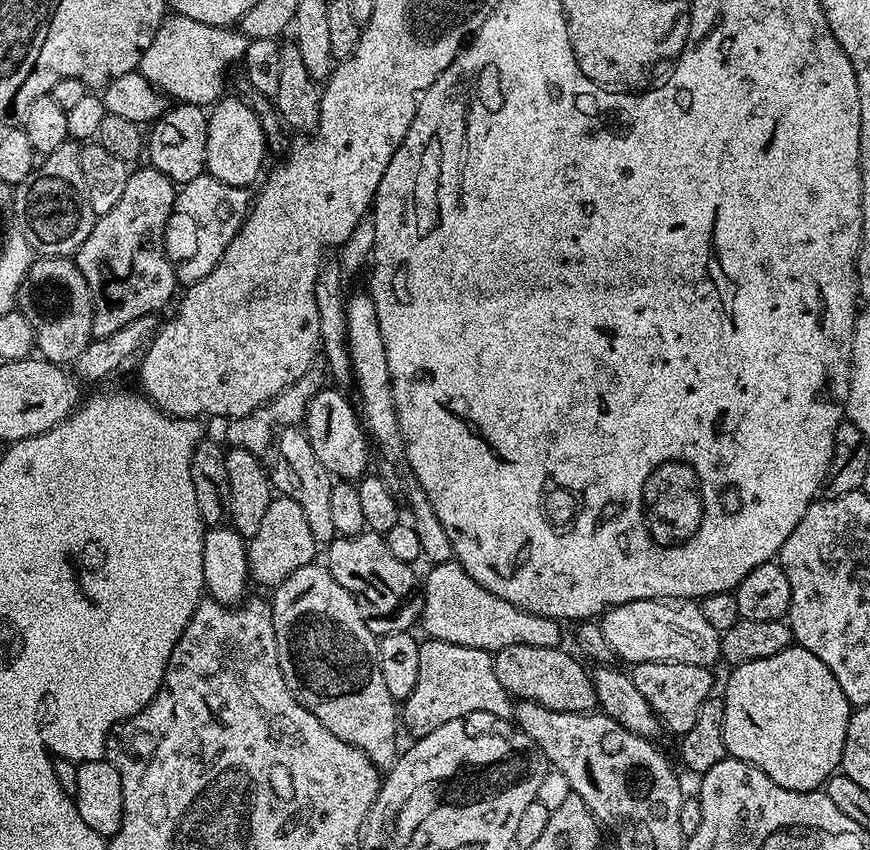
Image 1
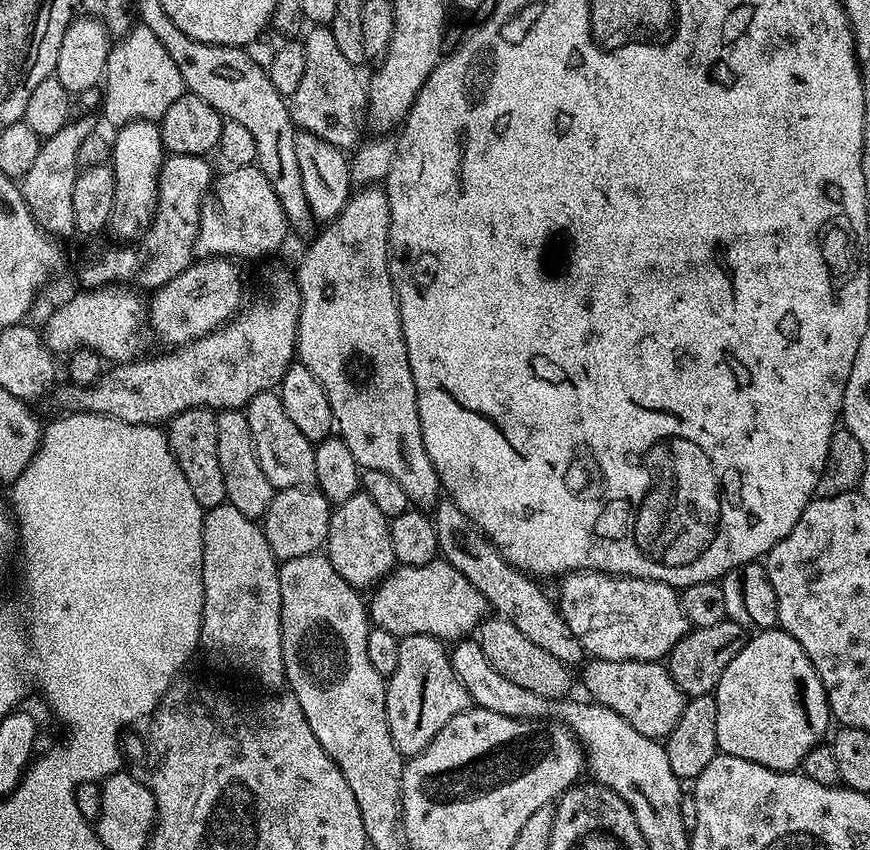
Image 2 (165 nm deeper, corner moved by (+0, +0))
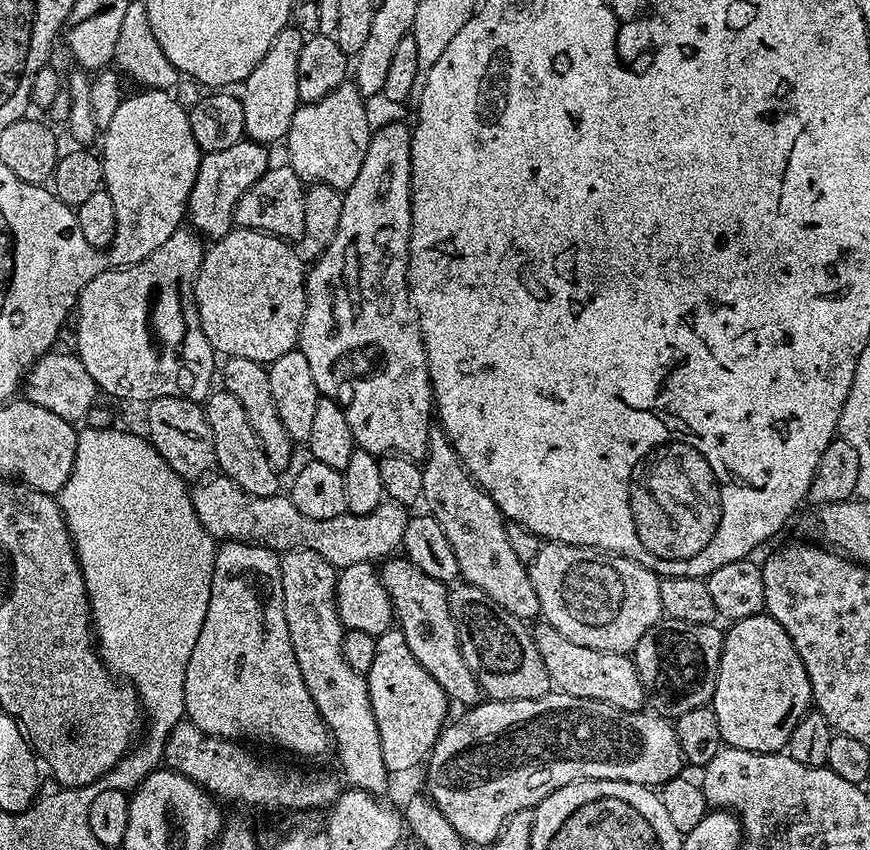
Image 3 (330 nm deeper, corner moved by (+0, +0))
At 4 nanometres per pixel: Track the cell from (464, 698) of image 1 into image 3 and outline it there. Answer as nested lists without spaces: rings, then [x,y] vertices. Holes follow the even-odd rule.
[[[399,627],[387,628],[376,637],[374,666],[370,666],[366,679],[370,706],[374,710],[374,722],[378,724],[378,738],[382,744],[382,762],[386,762],[392,774],[408,772],[419,764],[421,767],[446,727],[450,701],[442,686],[438,686],[422,666],[418,666],[418,658],[410,654],[410,646],[406,646]]]

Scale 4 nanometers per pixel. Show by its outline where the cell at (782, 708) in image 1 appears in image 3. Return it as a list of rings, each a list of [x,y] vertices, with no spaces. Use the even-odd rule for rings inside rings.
[[[770,615],[742,618],[729,628],[732,629],[724,632],[722,658],[710,705],[718,718],[718,730],[722,730],[724,744],[751,752],[784,752],[790,734],[794,734],[794,726],[798,726],[801,718],[808,715],[813,707],[806,666],[802,666],[802,658],[798,658],[798,650],[794,650],[790,634],[786,634],[786,630],[782,630],[782,626]]]

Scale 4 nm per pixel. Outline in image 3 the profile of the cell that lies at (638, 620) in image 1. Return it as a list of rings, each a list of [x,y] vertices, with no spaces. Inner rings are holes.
[[[548,542],[538,550],[538,558],[534,558],[528,573],[530,582],[534,584],[534,594],[538,594],[540,616],[554,626],[558,634],[570,638],[570,642],[578,646],[590,646],[590,650],[631,653],[642,634],[661,623],[664,616],[660,597],[661,577],[625,556],[597,554],[593,549],[582,546]]]

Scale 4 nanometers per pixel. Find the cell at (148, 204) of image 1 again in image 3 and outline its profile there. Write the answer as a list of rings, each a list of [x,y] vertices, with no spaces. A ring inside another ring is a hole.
[[[245,138],[234,146],[229,146],[227,150],[203,153],[187,202],[187,223],[209,241],[231,232],[236,219],[238,198],[242,198],[242,194],[246,194],[246,190],[250,190],[254,182],[261,180],[270,167],[268,152],[265,145],[255,144],[253,140]]]

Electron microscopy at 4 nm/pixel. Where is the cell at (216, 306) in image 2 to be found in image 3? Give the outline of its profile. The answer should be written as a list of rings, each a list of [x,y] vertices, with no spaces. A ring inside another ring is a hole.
[[[239,226],[233,227],[231,232],[226,233],[222,238],[211,241],[207,245],[204,257],[200,263],[200,269],[196,275],[196,309],[198,310],[198,318],[202,326],[202,334],[206,334],[206,338],[210,342],[210,346],[221,357],[227,358],[250,358],[254,362],[262,365],[269,365],[272,361],[282,358],[282,354],[293,351],[297,347],[300,339],[300,327],[302,326],[302,318],[306,310],[306,294],[304,293],[304,282],[306,279],[306,264],[300,259],[299,251],[289,241],[283,240],[280,236],[275,236],[269,232],[259,232],[258,230],[250,230]]]

